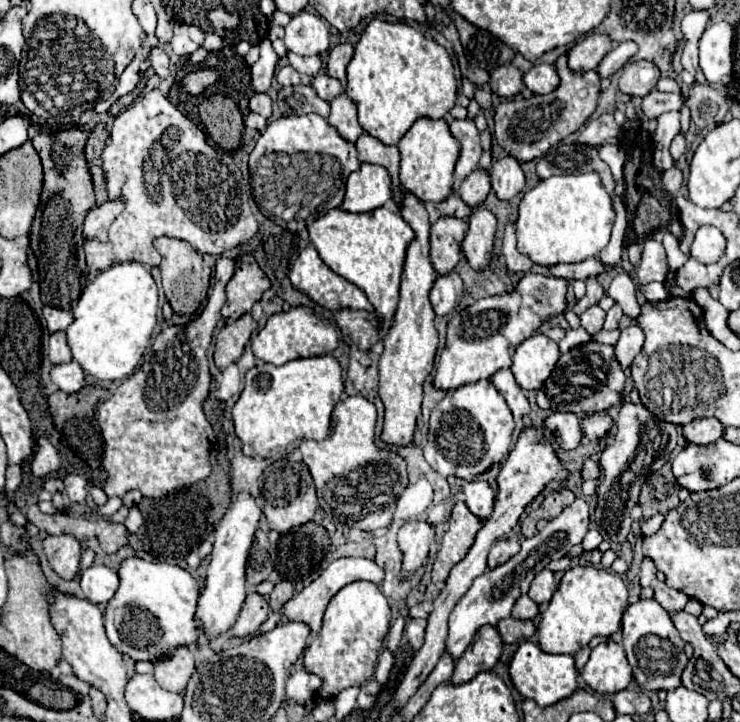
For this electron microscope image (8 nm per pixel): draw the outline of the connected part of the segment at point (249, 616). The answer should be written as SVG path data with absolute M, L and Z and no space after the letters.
M248 593L246 601L242 605L242 611L240 611L240 615L232 627L232 633L236 637L252 635L266 621L268 613L270 613L268 601L260 593Z

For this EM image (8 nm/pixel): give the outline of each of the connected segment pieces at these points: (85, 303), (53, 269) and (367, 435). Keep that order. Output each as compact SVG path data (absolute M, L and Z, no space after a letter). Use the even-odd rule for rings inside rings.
M118 263L102 271L82 291L74 311L74 323L66 329L74 359L88 375L112 381L128 377L144 355L156 327L158 288L142 263Z
M78 127L60 131L60 133L38 133L32 139L32 145L38 151L44 165L44 191L40 195L40 205L36 209L36 217L30 229L30 247L38 257L40 289L42 289L44 305L60 307L66 311L70 309L66 263L68 263L68 257L72 255L74 229L80 227L80 237L82 237L84 217L90 205L96 205L92 175L84 155L86 141L88 141L86 131Z
M362 395L342 399L332 413L332 429L324 441L304 441L300 451L308 465L320 507L338 523L362 531L388 527L396 501L408 487L406 461L396 449L382 449L374 441L376 407ZM388 459L388 465L386 461Z

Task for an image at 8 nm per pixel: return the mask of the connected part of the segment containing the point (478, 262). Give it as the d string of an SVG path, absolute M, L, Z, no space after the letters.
M478 207L468 221L470 229L462 241L462 251L474 271L482 271L490 265L492 247L494 247L494 233L496 233L496 217Z

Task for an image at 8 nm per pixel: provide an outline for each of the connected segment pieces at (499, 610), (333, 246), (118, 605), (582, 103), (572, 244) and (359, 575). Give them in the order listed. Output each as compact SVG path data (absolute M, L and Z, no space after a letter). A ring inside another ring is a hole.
M576 497L574 503L564 507L564 511L558 517L548 521L548 525L538 535L524 539L518 555L514 555L510 561L506 561L504 565L500 565L496 569L486 569L480 577L476 577L474 583L470 585L470 589L458 599L456 607L450 613L446 653L452 655L454 659L458 659L464 653L464 649L470 645L472 637L476 635L476 631L482 625L494 625L496 627L500 619L510 617L512 605L518 601L520 595L524 595L528 591L534 575L538 571L542 571L550 561L564 557L570 551L570 547L578 545L584 539L584 535L588 531L588 523L590 523L588 515L590 515L588 503L580 497Z
M342 207L330 209L324 217L308 227L310 243L320 253L322 261L338 275L360 287L376 313L382 317L382 329L386 331L392 323L398 305L400 273L406 257L406 247L414 239L414 231L400 217L400 213L378 207L368 213L348 213Z
M140 557L124 559L118 567L120 587L116 595L108 601L104 623L106 635L110 643L124 655L132 657L134 661L150 661L150 657L158 657L158 653L166 653L170 645L194 645L198 637L198 627L194 621L196 603L198 603L198 583L196 579L182 567L172 563L150 563Z
M560 55L556 59L556 69L560 75L560 85L552 93L534 95L530 99L524 99L522 95L508 99L496 107L496 141L498 145L518 157L520 163L532 161L536 157L542 157L550 147L560 143L566 135L574 133L582 127L582 123L596 111L598 97L600 97L600 77L596 71L588 73L576 73L568 67L566 55ZM546 113L546 115L544 115Z
M598 173L550 177L528 191L518 207L518 251L528 255L536 265L578 263L596 257L608 245L612 225L612 201L602 187Z
M336 559L332 561L316 581L312 581L308 587L304 587L300 593L296 593L288 603L284 603L282 607L282 617L290 619L290 621L300 621L300 623L306 623L310 627L310 635L316 637L320 627L322 627L322 615L324 615L324 609L328 605L328 601L348 583L352 581L358 581L358 579L366 579L366 581L372 581L376 585L382 583L384 579L384 571L370 559Z

